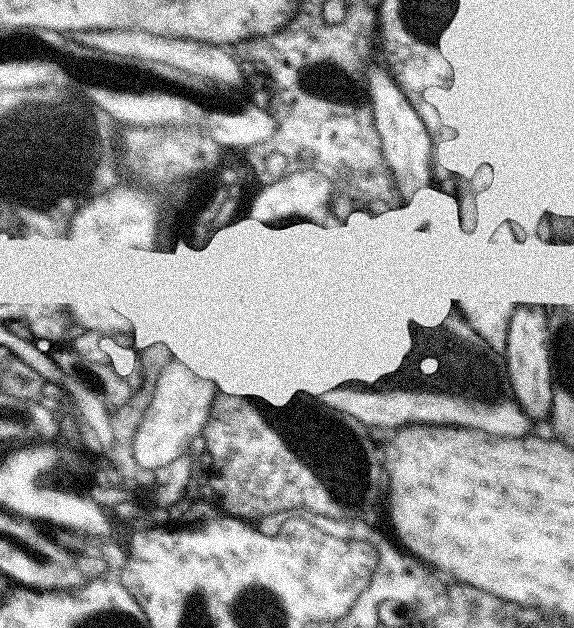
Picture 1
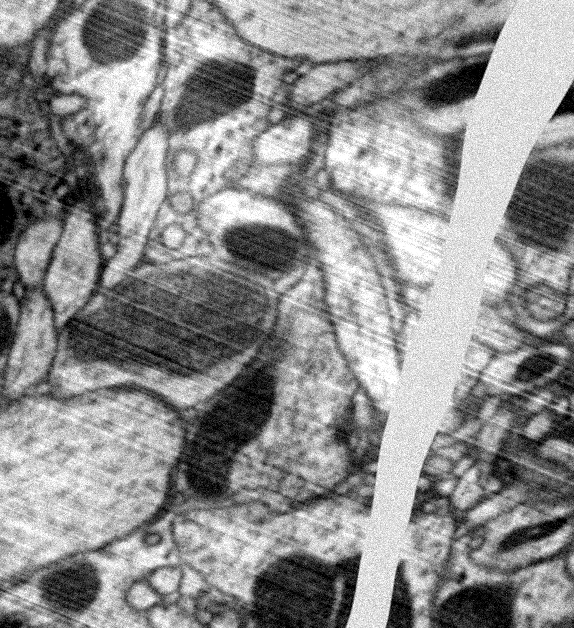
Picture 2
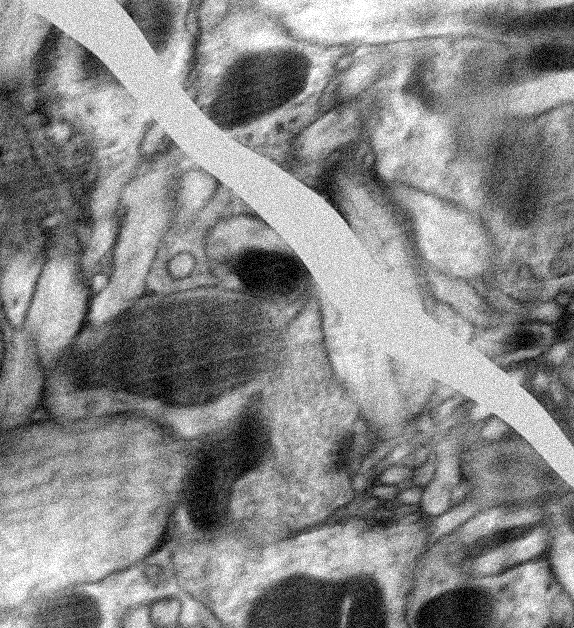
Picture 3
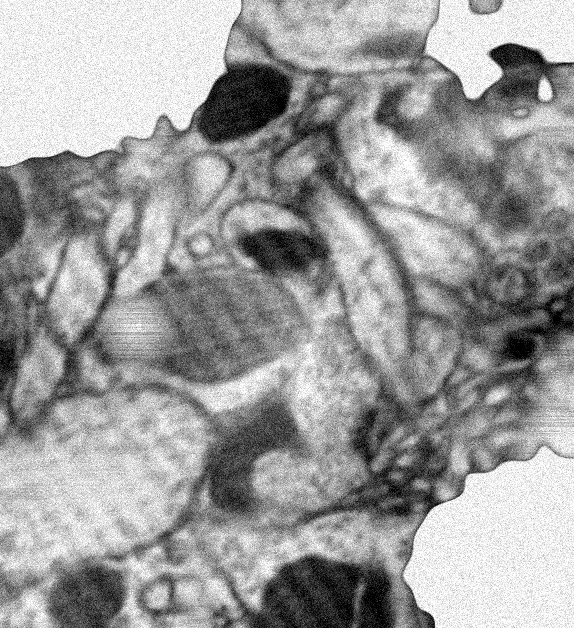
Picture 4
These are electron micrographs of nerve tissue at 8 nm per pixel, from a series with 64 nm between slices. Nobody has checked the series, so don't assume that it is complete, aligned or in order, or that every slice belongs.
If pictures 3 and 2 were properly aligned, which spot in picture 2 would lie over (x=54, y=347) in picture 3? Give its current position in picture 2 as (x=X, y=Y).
(x=68, y=317)

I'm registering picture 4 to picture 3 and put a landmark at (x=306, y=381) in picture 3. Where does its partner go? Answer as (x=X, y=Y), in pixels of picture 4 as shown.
(x=329, y=356)

